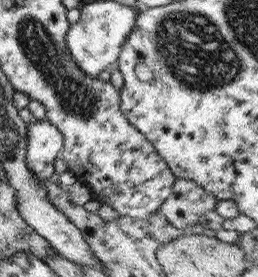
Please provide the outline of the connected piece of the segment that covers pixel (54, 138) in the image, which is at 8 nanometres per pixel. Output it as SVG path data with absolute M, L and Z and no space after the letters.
M37 120L25 128L25 166L45 181L55 172L53 162L60 154L62 136L47 120Z

